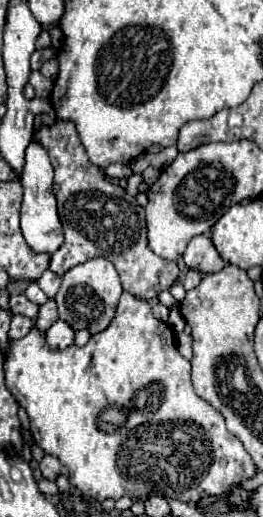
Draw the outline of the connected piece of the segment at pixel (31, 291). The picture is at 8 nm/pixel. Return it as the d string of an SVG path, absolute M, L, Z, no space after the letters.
M33 281L33 283L29 283L29 287L27 287L25 295L27 295L33 303L39 303L39 305L43 305L43 303L47 303L47 301L49 301L49 297L39 289L39 285L37 285L35 281Z

